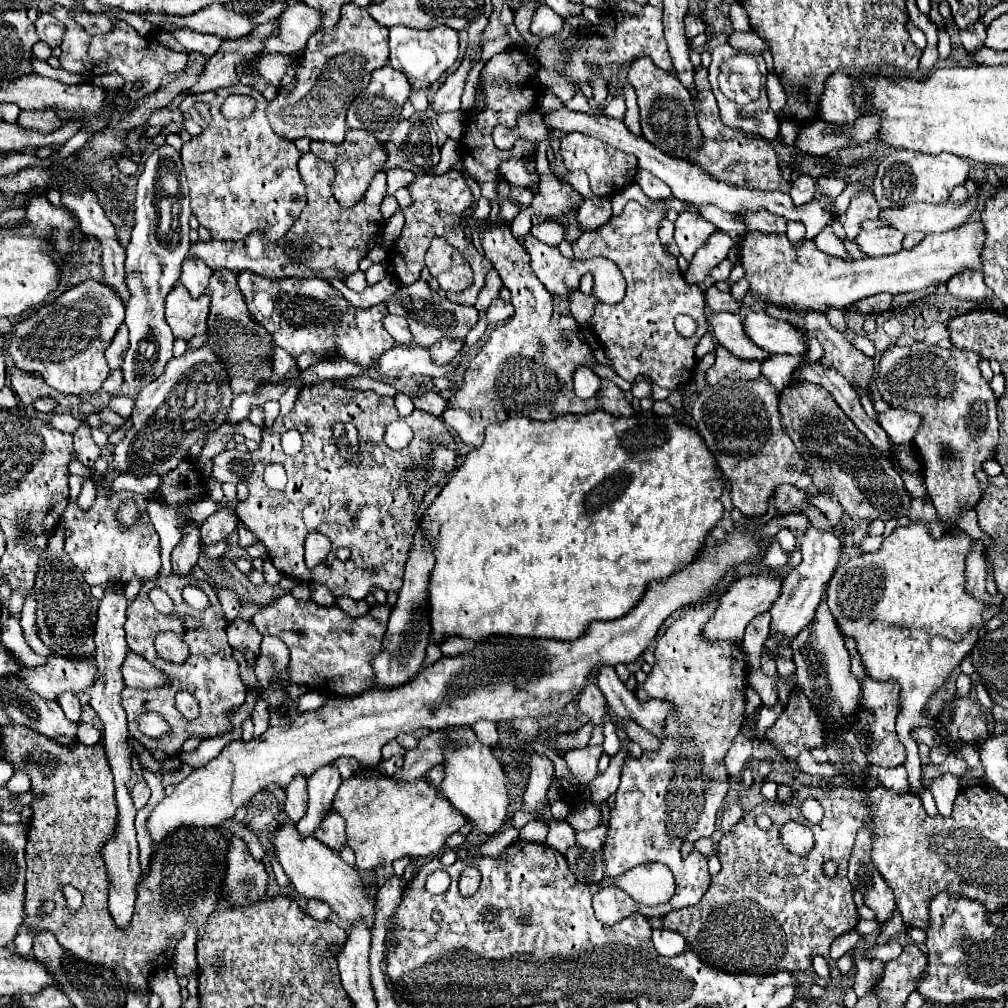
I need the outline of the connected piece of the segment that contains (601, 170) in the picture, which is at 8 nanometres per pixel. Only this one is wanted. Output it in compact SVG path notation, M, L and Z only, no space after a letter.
M568 133L566 137L562 137L560 155L568 171L584 171L590 177L590 189L598 197L618 193L620 189L624 189L624 185L630 185L638 173L638 161L634 155L614 149L608 143L588 137L584 133Z

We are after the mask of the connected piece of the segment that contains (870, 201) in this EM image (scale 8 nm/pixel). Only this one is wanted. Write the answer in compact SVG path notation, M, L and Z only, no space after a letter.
M870 189L862 191L858 197L854 197L850 201L850 207L846 211L846 221L844 221L846 237L850 241L854 241L854 237L858 237L858 233L862 229L862 221L878 219L878 215L880 215L880 207L876 205L876 199L872 197L872 191Z

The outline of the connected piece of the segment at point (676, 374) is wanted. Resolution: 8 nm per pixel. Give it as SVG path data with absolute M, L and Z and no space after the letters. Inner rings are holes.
M664 199L654 201L654 211L644 209L640 203L628 203L622 215L610 217L608 223L598 229L584 231L580 239L572 243L572 247L576 259L602 255L614 261L628 283L626 295L620 303L600 303L590 319L590 327L598 341L602 341L616 373L630 383L634 383L638 375L646 375L660 387L676 389L692 379L692 369L696 365L694 347L698 345L700 337L708 333L710 325L706 321L702 289L684 279L676 257L668 257L658 239L658 227L664 217ZM680 313L690 315L698 323L698 331L690 339L684 339L674 329L674 319Z

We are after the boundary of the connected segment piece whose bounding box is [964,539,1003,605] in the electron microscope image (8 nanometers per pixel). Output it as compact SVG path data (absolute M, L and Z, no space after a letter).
M972 539L972 549L966 555L966 591L976 599L991 605L1000 605L1003 598L994 598L986 591L986 561L984 561L984 543Z

